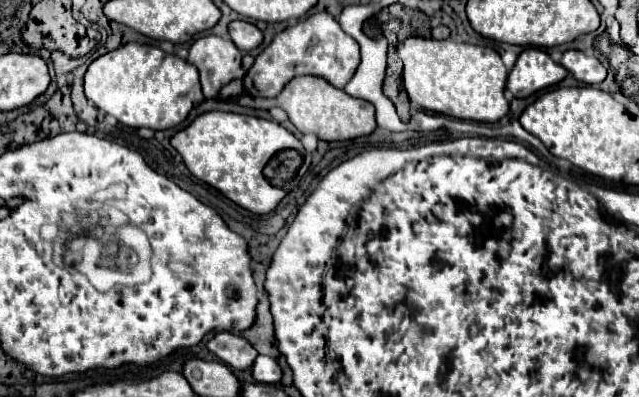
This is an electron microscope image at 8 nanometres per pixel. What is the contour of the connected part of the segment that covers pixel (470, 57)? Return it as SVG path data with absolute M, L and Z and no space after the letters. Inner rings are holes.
M411 36L399 48L403 60L403 86L417 106L437 114L475 120L475 122L499 122L509 112L505 98L507 68L501 56L487 46L473 46L435 38Z

